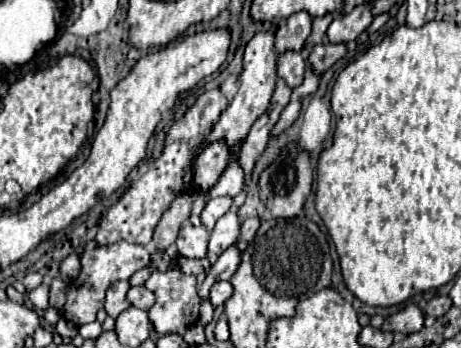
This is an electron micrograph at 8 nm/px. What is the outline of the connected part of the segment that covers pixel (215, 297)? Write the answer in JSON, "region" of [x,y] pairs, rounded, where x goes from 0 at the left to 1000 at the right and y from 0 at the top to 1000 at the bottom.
{"region":[[[471,807],[471,813],[458,825],[453,865],[458,865],[462,882],[471,882],[471,876],[484,876],[501,848],[505,848],[505,819],[501,819],[497,807]]]}

